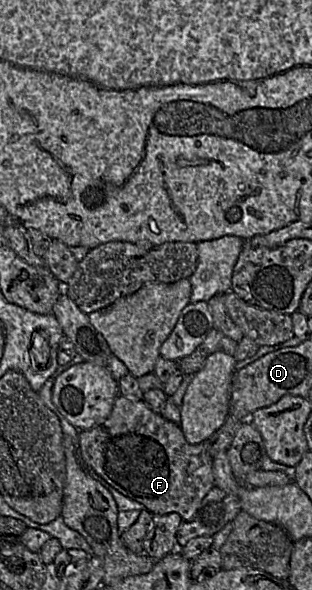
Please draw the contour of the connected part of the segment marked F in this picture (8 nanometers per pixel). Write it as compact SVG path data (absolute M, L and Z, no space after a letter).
M119 395L108 418L100 425L79 432L79 450L83 462L123 496L144 506L152 515L179 514L192 521L207 493L215 486L212 457L204 443L190 444L179 425L163 418L143 400Z

